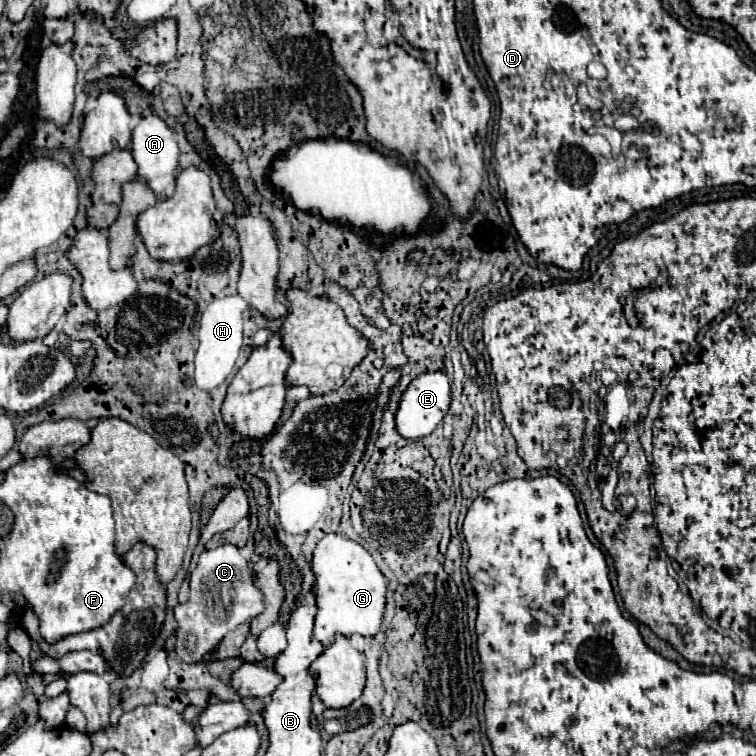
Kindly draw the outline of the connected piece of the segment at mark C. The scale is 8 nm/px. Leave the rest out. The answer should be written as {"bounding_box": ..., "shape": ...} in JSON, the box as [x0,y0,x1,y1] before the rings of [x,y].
{"bounding_box":[175,545,265,663],"shape":[[[221,545],[203,551],[191,573],[189,601],[175,607],[175,619],[179,623],[175,655],[185,663],[199,663],[201,657],[213,651],[231,629],[257,617],[263,609],[265,595],[257,587],[257,577],[251,573],[249,559],[241,555],[239,547]]]}

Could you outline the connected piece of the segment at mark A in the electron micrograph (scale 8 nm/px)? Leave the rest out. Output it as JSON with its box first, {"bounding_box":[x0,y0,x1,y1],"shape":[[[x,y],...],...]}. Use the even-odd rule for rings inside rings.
{"bounding_box":[131,115,179,199],"shape":[[[157,115],[141,117],[137,127],[133,129],[131,139],[131,151],[133,159],[139,167],[139,177],[147,181],[147,185],[159,195],[159,199],[167,199],[175,191],[175,179],[177,179],[177,167],[179,167],[179,145],[175,139],[175,133],[167,127],[167,123]]]}

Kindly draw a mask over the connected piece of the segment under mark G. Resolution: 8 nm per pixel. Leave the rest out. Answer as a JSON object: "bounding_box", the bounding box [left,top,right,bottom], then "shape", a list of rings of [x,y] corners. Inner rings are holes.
{"bounding_box":[313,533,387,645],"shape":[[[329,533],[313,551],[313,573],[317,587],[317,617],[315,617],[315,639],[323,645],[331,645],[335,635],[377,635],[383,625],[387,577],[379,571],[371,553],[351,541],[347,535]]]}

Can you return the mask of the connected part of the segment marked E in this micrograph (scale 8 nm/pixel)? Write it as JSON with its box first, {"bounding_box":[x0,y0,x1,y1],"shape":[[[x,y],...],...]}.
{"bounding_box":[395,371,451,439],"shape":[[[433,371],[433,373],[423,373],[417,379],[411,381],[407,391],[403,393],[403,401],[399,405],[399,413],[395,417],[395,425],[401,437],[405,439],[419,439],[427,437],[447,415],[451,405],[451,385],[449,377],[445,371]]]}

